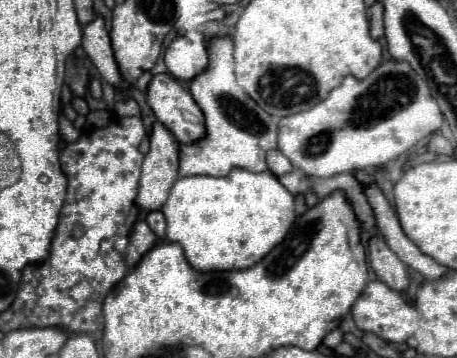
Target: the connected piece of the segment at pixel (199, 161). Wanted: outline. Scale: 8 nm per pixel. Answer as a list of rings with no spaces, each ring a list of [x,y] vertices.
[[[215,36],[207,42],[207,68],[189,82],[189,92],[205,116],[205,136],[193,144],[179,144],[181,176],[223,176],[235,166],[245,170],[267,170],[265,154],[277,148],[277,124],[249,94],[239,86],[233,68],[231,36]]]

